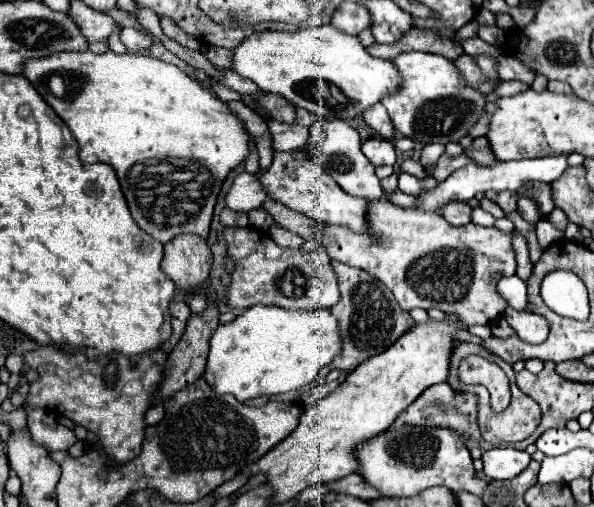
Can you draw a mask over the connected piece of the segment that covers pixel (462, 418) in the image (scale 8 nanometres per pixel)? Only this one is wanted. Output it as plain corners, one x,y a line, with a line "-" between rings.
448,382
440,384
440,386
430,386
420,398
416,398
416,402
412,402
408,406
408,410
404,410
404,414
400,414
400,418
396,418
398,424
418,424
418,426
442,426
442,428
454,428
454,430
462,430
468,436
468,448
472,458
480,458
484,454
484,450
490,448
490,444
484,438
476,438
478,432
478,402
476,396
470,392
456,392
450,388

